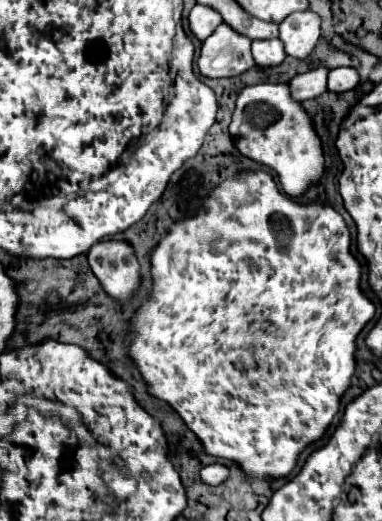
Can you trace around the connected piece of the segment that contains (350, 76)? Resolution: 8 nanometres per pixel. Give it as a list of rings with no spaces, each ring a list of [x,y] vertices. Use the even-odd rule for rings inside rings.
[[[336,67],[328,75],[328,89],[336,93],[350,91],[358,87],[358,83],[360,83],[360,75],[354,67]]]

